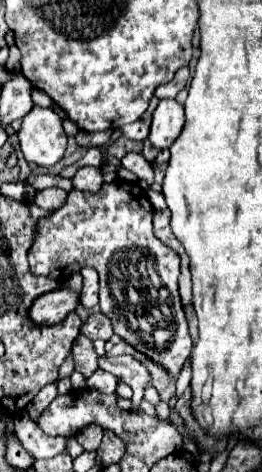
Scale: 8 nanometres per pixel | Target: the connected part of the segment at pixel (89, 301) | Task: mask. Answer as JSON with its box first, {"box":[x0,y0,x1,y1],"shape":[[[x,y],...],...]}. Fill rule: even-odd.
{"box":[81,268,99,310],"shape":[[[81,268],[83,290],[81,290],[81,306],[91,310],[99,302],[99,278],[95,268]]]}

